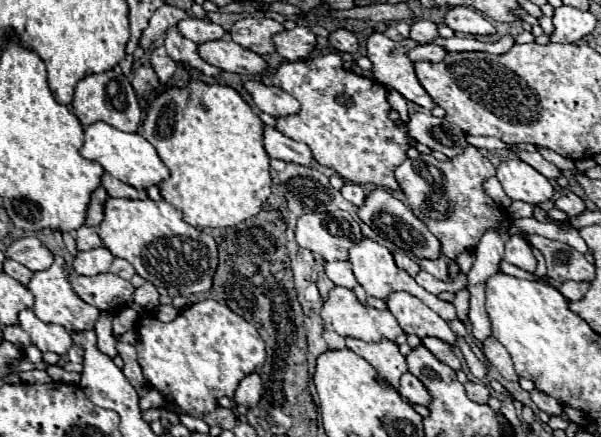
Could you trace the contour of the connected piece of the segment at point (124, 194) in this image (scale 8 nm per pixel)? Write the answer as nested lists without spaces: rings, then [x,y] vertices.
[[[110,174],[102,176],[102,186],[106,188],[108,196],[112,196],[112,198],[130,198],[130,200],[146,200],[148,198],[146,190],[132,188],[132,186],[128,186],[128,184],[112,178]]]

